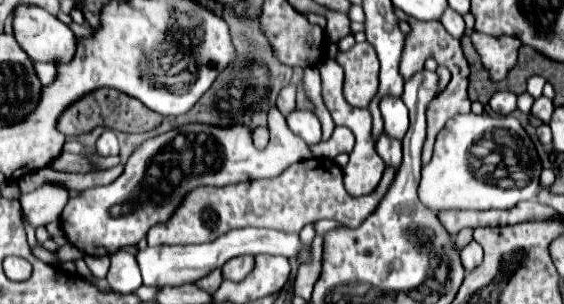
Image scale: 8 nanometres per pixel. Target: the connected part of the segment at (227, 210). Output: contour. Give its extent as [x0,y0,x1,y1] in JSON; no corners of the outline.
[146,158,392,246]

